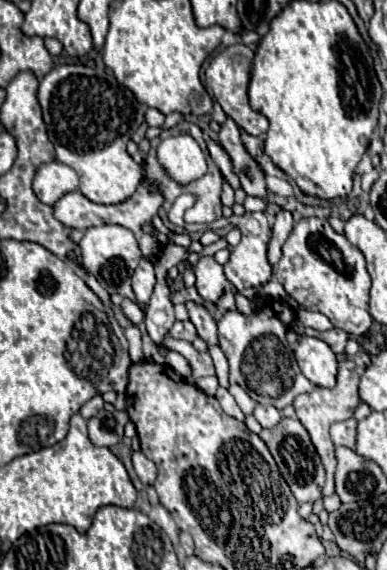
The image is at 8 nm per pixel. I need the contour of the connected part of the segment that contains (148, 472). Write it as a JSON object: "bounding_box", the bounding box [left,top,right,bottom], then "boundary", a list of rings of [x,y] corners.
{"bounding_box":[132,452,158,486],"boundary":[[[134,452],[132,462],[134,462],[134,470],[136,470],[140,482],[144,486],[150,486],[158,476],[158,468],[154,466],[154,462],[150,462],[142,452]]]}

